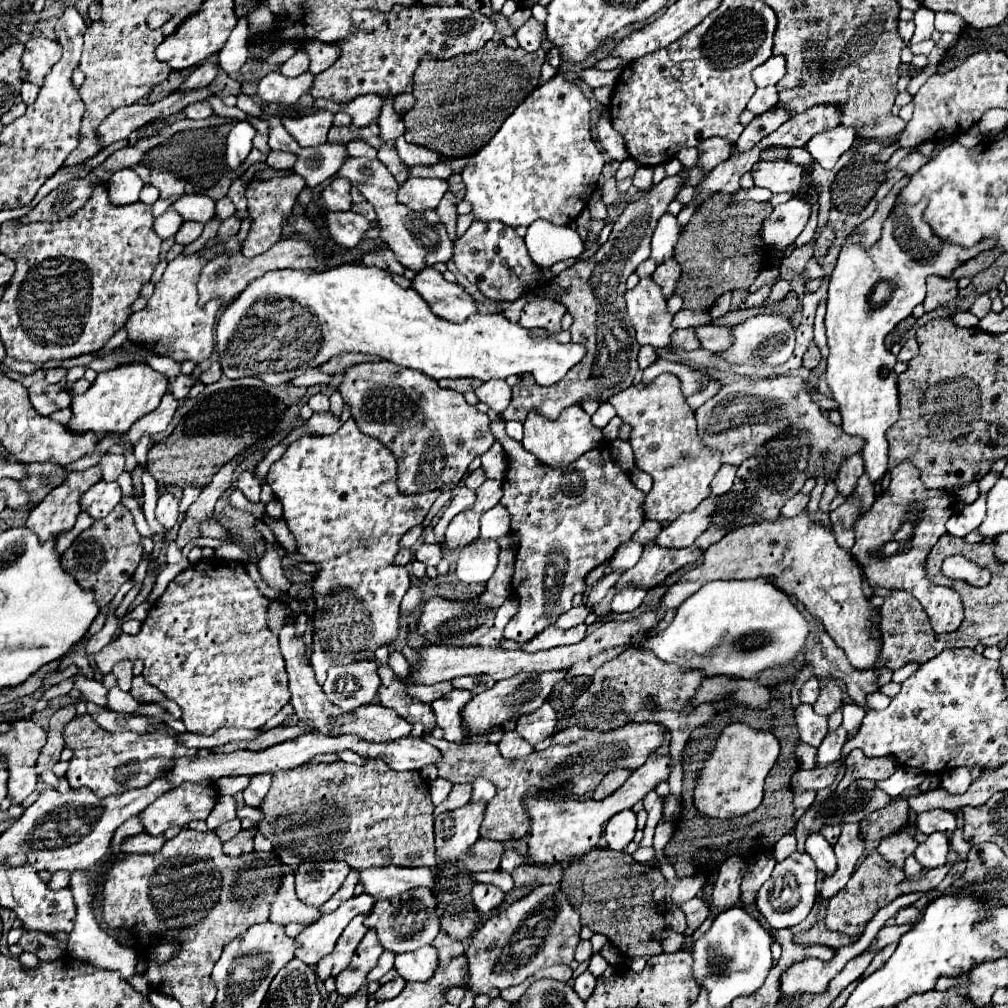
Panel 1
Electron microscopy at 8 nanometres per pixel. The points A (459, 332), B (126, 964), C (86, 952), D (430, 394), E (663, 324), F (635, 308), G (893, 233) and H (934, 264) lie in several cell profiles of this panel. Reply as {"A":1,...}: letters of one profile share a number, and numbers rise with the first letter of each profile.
{"A":1,"B":2,"C":2,"D":3,"E":4,"F":4,"G":5,"H":5}

